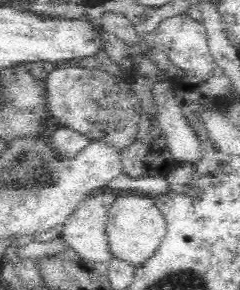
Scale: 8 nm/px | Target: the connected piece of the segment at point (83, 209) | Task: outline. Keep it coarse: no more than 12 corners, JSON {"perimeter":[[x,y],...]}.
{"perimeter":[[93,194],[76,206],[61,236],[90,263],[113,256],[106,234],[116,194]]}

